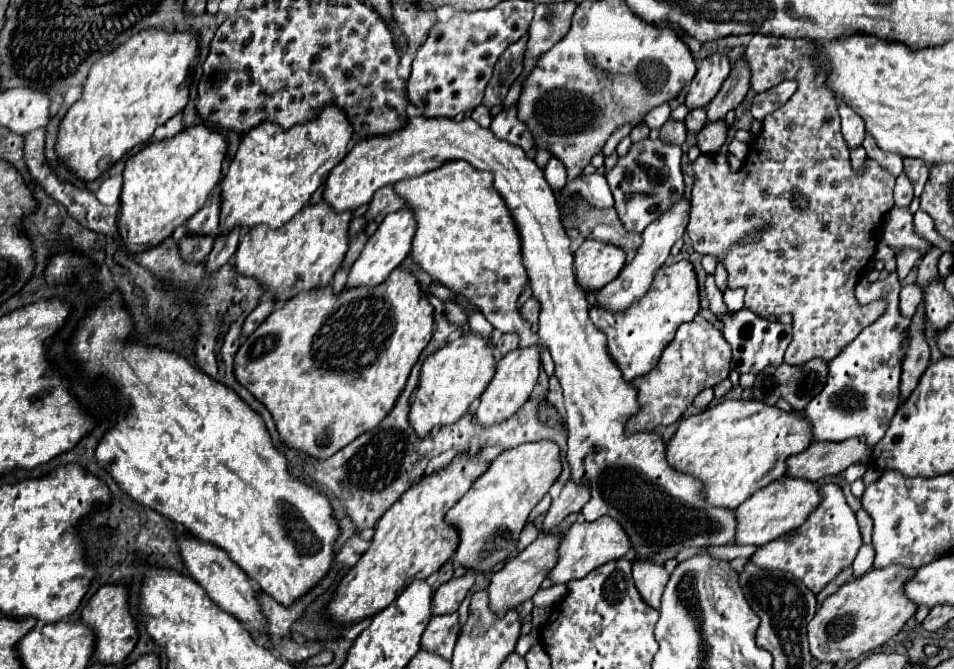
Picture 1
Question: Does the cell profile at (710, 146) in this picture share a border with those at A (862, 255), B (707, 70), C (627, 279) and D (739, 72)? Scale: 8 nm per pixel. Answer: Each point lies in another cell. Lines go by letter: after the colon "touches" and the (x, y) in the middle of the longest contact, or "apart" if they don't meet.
A: touches (709, 154)
B: apart
C: apart
D: touches (716, 121)

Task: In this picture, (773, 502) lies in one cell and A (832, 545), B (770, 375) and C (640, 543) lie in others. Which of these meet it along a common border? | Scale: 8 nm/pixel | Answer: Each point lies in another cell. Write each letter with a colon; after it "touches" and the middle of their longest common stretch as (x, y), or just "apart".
A: touches (800, 525)
B: apart
C: touches (735, 525)

